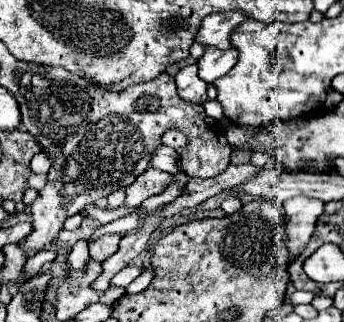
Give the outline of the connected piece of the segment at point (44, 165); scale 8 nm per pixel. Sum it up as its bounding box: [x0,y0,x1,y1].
[30,152,50,174]

